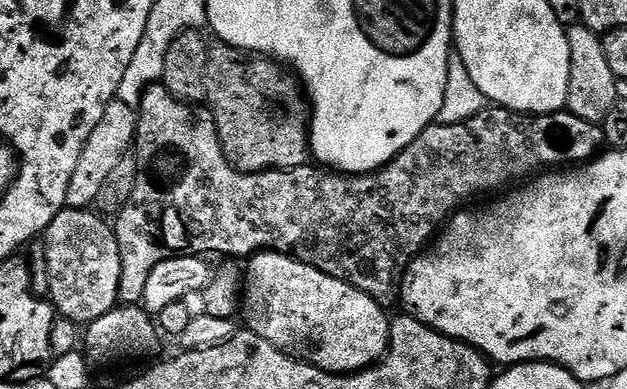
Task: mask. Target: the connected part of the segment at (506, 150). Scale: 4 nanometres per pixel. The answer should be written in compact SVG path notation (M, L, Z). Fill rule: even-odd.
M164 83L152 84L143 94L141 106L137 109L137 139L135 141L135 155L137 157L137 177L135 178L135 194L131 194L131 202L115 217L115 231L119 242L119 254L121 255L121 281L119 282L119 301L125 306L137 306L145 299L147 290L147 278L155 266L159 266L165 260L171 260L174 256L200 256L205 252L218 252L221 258L248 258L258 252L284 252L287 256L293 256L296 260L302 260L315 270L327 274L331 278L339 278L359 290L363 290L375 302L382 306L398 303L401 300L401 287L405 281L405 272L409 269L409 263L416 256L426 251L427 245L434 239L438 231L437 224L444 225L452 217L453 213L464 209L468 200L481 196L484 192L497 192L508 189L542 170L553 170L558 166L580 166L593 159L606 147L605 130L602 125L592 124L568 110L559 112L542 112L530 114L527 112L513 112L510 108L500 106L487 106L475 118L458 124L443 124L434 122L428 124L407 146L394 158L390 164L384 164L375 172L364 174L342 174L336 170L330 170L324 166L306 166L303 168L286 168L274 170L264 174L256 172L241 172L233 168L231 162L223 154L221 139L215 126L215 118L208 107L197 102L180 100L171 94L171 90L165 88Z

